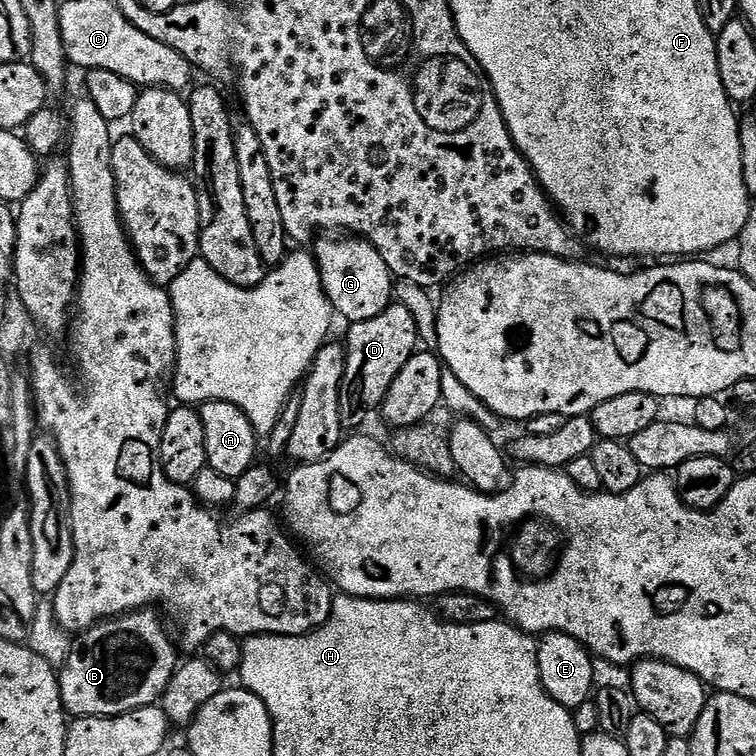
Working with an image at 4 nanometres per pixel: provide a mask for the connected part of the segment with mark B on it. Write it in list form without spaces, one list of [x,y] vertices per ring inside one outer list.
[[[137,610],[114,616],[81,632],[71,641],[68,657],[58,668],[60,697],[69,717],[121,716],[139,708],[151,708],[163,697],[178,667],[177,645],[164,633],[165,621],[156,610]]]

